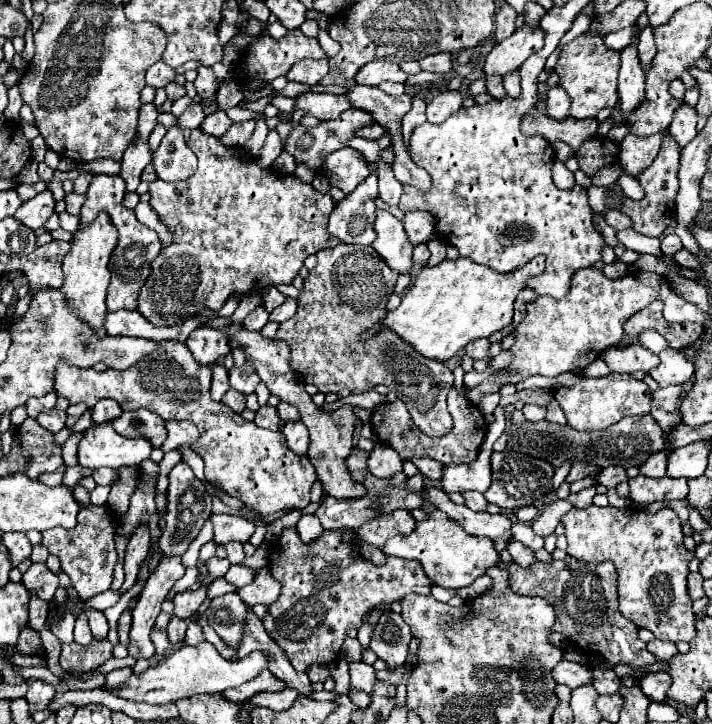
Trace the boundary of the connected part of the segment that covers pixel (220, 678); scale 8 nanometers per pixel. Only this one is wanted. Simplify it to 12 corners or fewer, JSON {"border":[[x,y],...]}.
{"border":[[210,642],[182,646],[118,698],[168,704],[236,688],[268,668],[262,652],[226,660]]}

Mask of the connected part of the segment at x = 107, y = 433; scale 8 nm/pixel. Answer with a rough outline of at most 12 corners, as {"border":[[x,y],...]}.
{"border":[[94,424],[78,444],[86,468],[138,466],[150,458],[148,440],[118,436]]}

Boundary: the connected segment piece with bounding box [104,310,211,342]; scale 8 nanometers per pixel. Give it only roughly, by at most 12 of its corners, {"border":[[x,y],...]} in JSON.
{"border":[[110,312],[108,336],[182,340],[206,324],[196,316],[178,328],[158,328],[138,312]]}

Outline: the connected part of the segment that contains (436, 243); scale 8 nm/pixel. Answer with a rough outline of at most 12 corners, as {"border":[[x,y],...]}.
{"border":[[430,240],[428,266],[436,266],[446,258],[446,246]]}

